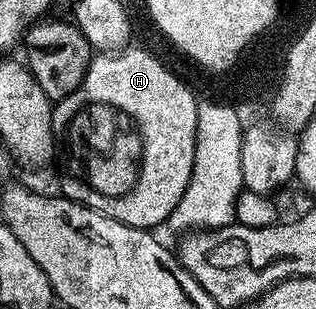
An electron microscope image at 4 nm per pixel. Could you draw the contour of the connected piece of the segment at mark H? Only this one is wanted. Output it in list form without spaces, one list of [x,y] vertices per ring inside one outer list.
[[[126,47],[120,51],[101,51],[94,56],[87,67],[87,75],[83,75],[83,83],[79,83],[79,87],[71,95],[67,95],[62,101],[56,102],[53,110],[53,127],[61,127],[83,103],[87,101],[111,101],[117,103],[121,107],[125,107],[127,111],[131,111],[143,127],[143,131],[149,135],[155,135],[155,147],[161,147],[161,163],[157,157],[155,163],[155,189],[141,189],[135,191],[131,195],[135,197],[125,197],[125,201],[109,201],[103,207],[103,215],[107,215],[111,219],[115,219],[115,215],[127,215],[121,217],[119,223],[127,223],[136,229],[152,230],[153,225],[165,225],[175,207],[183,198],[183,193],[188,187],[188,181],[192,177],[193,160],[196,153],[196,135],[197,135],[197,104],[198,98],[193,98],[193,93],[156,57],[156,52],[148,53],[145,49],[133,49],[134,47]]]

